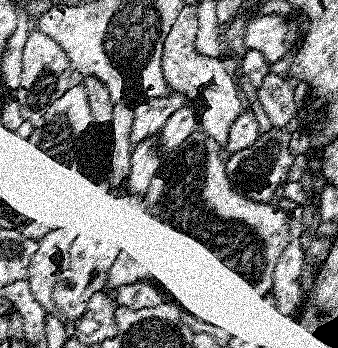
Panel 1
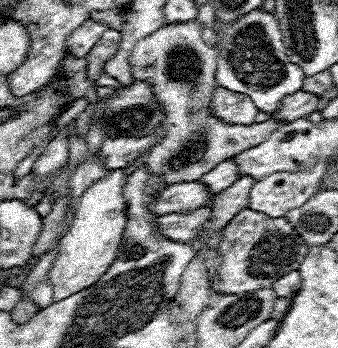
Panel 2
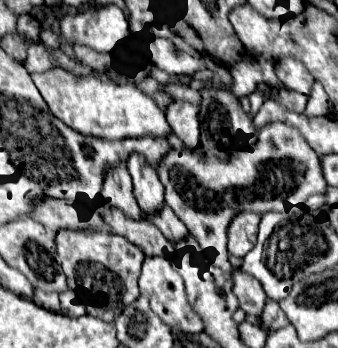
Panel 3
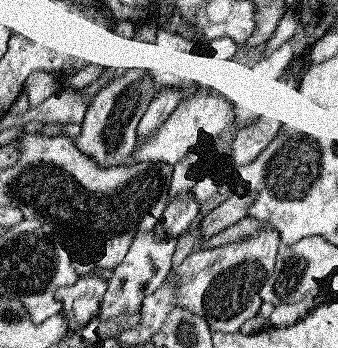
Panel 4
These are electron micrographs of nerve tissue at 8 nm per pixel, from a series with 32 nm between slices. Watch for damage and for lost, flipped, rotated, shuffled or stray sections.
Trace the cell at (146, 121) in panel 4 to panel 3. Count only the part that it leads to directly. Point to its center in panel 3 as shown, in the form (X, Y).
(181, 116)

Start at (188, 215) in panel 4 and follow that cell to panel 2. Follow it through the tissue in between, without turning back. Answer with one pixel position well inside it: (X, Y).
(221, 178)

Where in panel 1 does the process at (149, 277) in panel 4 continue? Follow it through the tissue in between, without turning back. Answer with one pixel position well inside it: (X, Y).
(94, 249)

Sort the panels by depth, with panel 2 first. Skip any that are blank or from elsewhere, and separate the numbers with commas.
2, 3, 1, 4

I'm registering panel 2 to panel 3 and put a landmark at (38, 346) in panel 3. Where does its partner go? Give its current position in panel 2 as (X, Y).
(325, 322)

